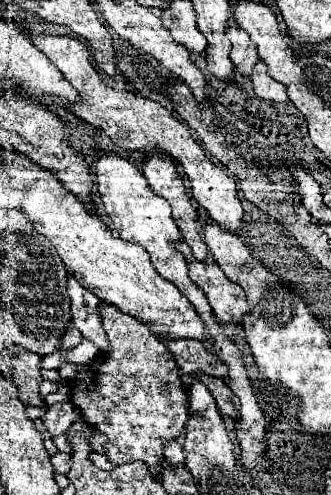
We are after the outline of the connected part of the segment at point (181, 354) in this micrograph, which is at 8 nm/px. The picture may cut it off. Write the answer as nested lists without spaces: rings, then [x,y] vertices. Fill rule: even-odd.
[[[179,339],[179,341],[165,341],[171,355],[175,357],[181,373],[193,375],[193,373],[207,373],[209,377],[221,377],[225,381],[225,363],[217,359],[217,355],[209,355],[205,351],[205,345],[197,339]]]

